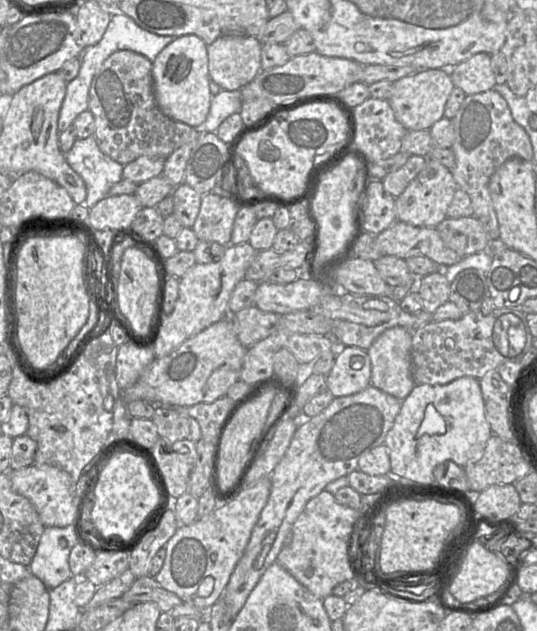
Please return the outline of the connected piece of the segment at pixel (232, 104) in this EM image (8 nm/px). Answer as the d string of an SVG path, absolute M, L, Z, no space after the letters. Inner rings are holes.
M221 90L217 95L212 97L210 109L206 120L201 128L195 128L201 132L216 132L220 124L231 114L240 112L242 107L241 90Z

